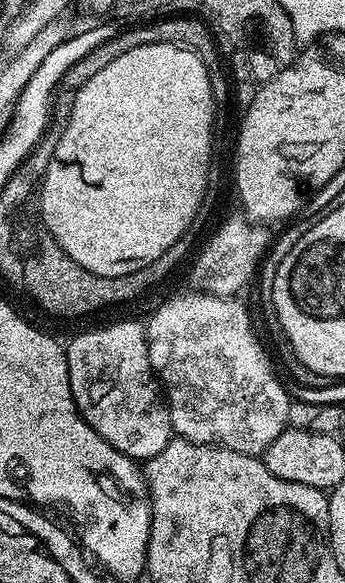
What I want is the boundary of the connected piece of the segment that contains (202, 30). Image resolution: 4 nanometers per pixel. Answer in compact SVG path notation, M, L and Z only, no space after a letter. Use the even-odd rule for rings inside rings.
M160 19L157 23L148 23L145 27L132 27L129 31L121 30L114 38L106 40L88 53L80 61L76 61L70 69L66 70L65 76L62 77L57 85L55 99L52 103L51 123L48 124L47 131L37 141L40 151L54 151L58 149L58 141L68 124L68 118L72 112L72 106L76 100L76 92L94 77L101 69L106 69L110 61L122 57L122 53L130 53L130 49L138 49L143 43L169 43L175 47L186 47L193 51L197 57L206 65L206 73L212 82L212 97L217 104L224 103L228 99L228 79L224 76L224 71L220 68L220 55L216 52L216 47L212 44L212 35L208 32L208 27L200 19Z

